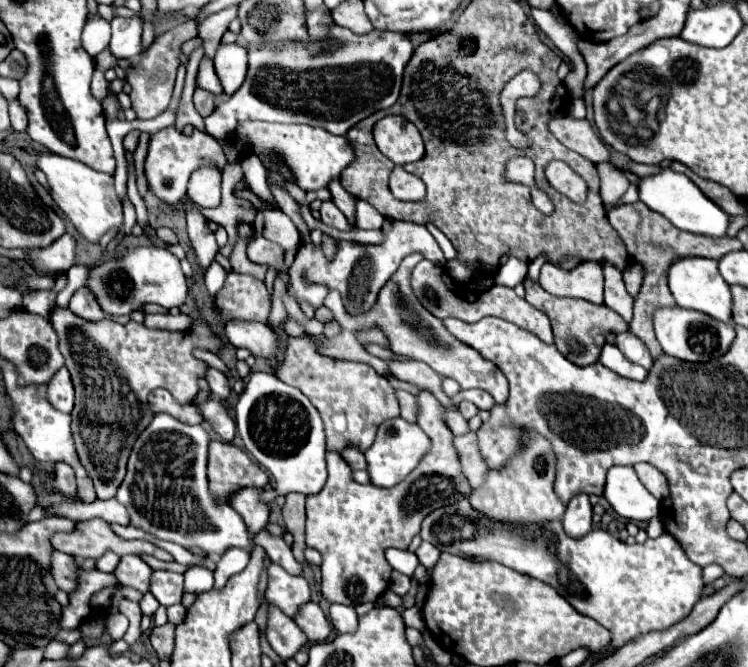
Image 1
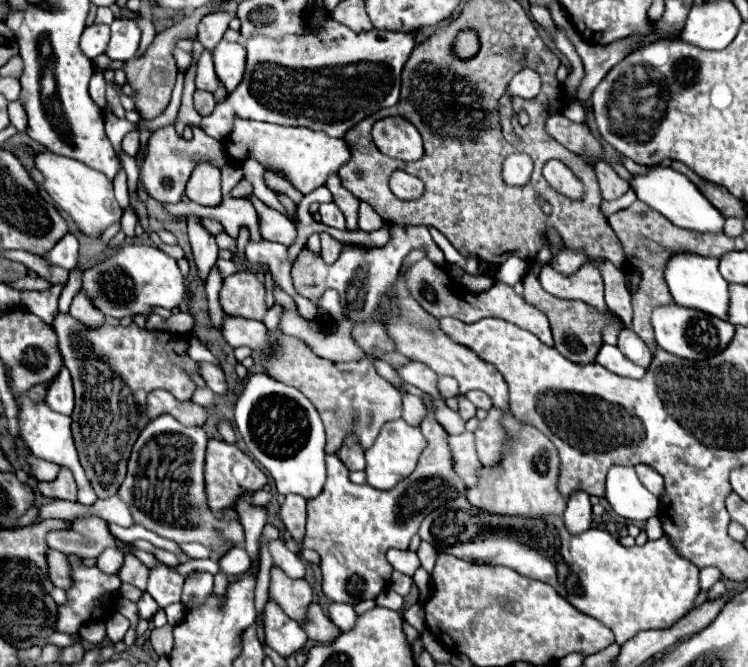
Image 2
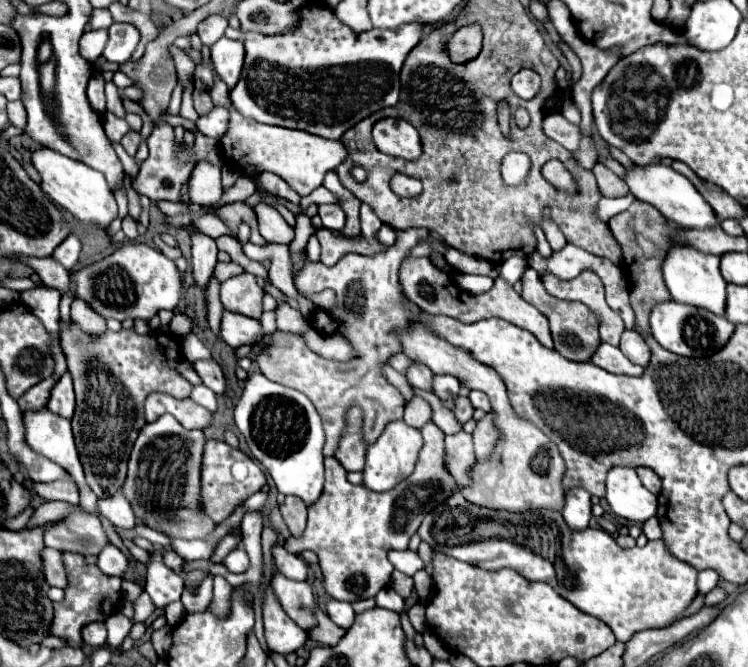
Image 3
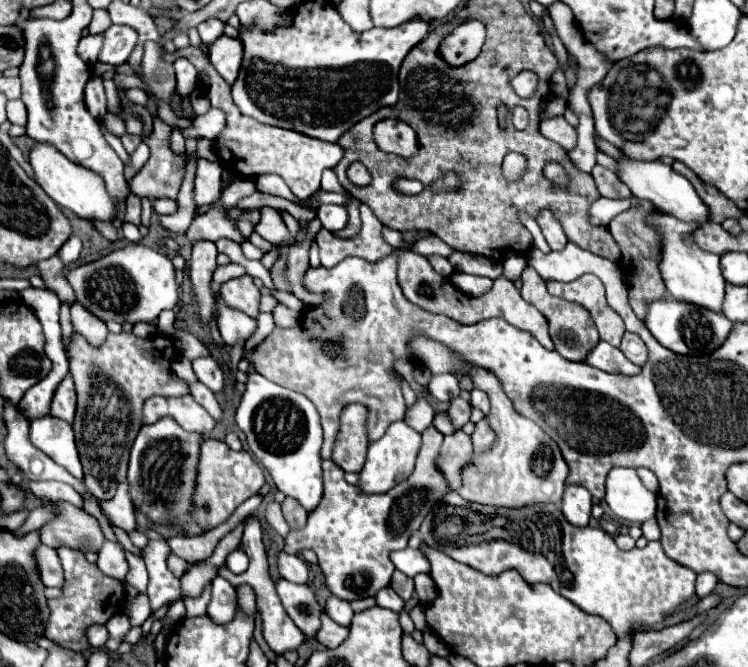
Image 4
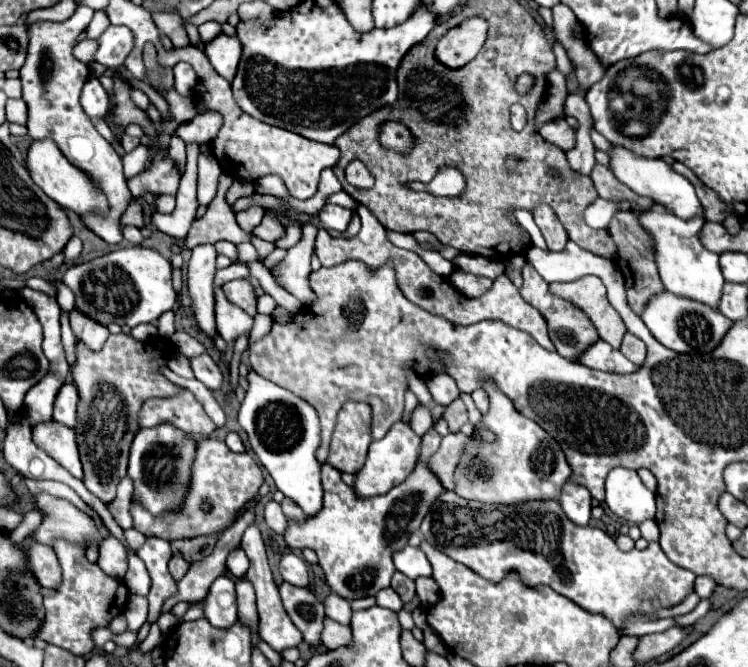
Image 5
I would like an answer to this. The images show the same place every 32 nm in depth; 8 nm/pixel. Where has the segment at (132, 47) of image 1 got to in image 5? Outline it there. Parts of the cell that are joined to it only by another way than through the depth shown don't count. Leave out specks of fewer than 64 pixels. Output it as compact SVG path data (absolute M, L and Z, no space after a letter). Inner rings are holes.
M108 26L104 34L100 36L96 62L110 66L110 68L118 68L128 58L132 46L134 46L132 30L128 30L126 26Z

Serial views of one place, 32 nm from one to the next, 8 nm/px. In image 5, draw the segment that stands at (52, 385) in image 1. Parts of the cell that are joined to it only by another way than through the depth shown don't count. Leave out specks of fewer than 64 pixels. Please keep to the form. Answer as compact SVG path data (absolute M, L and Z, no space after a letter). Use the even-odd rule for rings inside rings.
M64 382L64 386L60 388L58 396L56 396L56 404L54 404L54 418L70 428L74 428L76 424L76 402L78 402L78 394L72 382Z

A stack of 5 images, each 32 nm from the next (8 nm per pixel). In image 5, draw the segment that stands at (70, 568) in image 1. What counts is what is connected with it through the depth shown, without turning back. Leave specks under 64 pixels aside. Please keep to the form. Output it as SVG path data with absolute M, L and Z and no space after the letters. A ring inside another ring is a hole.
M34 544L28 550L28 558L30 558L30 568L36 574L38 582L44 588L56 588L56 584L60 584L60 562L56 560L56 554L52 552L50 546L44 544Z

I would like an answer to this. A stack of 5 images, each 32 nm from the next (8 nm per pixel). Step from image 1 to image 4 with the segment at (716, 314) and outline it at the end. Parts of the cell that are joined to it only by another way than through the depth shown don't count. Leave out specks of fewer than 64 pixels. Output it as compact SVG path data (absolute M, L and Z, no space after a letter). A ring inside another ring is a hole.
M660 212L658 216L652 216L648 224L654 224L656 228L660 228L660 236L662 236L660 272L668 292L676 300L684 300L688 304L700 304L702 308L708 308L720 314L724 288L726 288L726 280L720 274L720 256L696 248L696 244L690 240L690 232L696 230L696 224L680 224L680 220Z

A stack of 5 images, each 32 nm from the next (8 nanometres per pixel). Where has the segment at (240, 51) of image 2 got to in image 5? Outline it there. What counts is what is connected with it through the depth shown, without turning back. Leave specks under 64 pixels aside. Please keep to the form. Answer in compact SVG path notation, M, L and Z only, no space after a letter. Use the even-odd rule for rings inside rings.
M226 34L216 36L212 42L206 44L204 48L210 64L214 66L214 70L226 78L228 82L232 82L232 76L236 76L236 68L240 64L240 40L238 38L230 38Z

